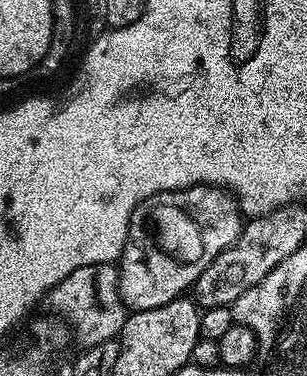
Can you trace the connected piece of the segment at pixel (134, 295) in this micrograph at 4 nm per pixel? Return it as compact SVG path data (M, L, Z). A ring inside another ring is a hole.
M193 185L187 189L157 193L144 199L144 203L140 203L136 211L132 211L128 239L117 262L118 291L122 296L122 304L127 310L137 311L164 307L164 303L179 300L185 294L182 292L185 289L187 292L193 286L204 267L208 267L208 263L212 263L212 259L216 259L220 251L236 243L243 224L244 217L237 200L217 185Z

